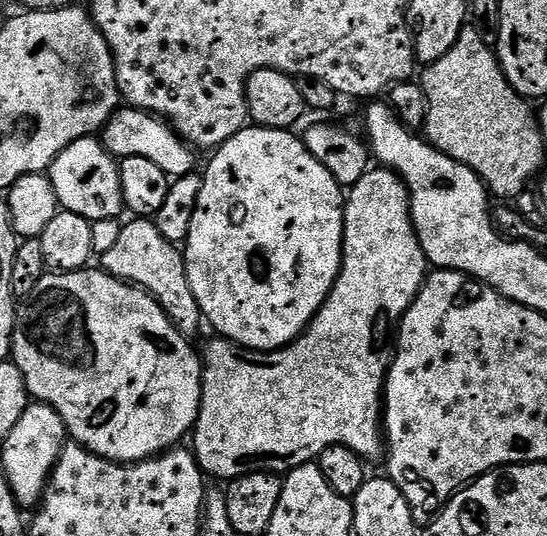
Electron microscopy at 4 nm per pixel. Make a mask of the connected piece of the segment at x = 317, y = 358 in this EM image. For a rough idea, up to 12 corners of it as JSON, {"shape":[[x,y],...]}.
{"shape":[[371,168],[295,342],[204,354],[203,475],[384,454],[381,346],[426,283],[410,193]]}

